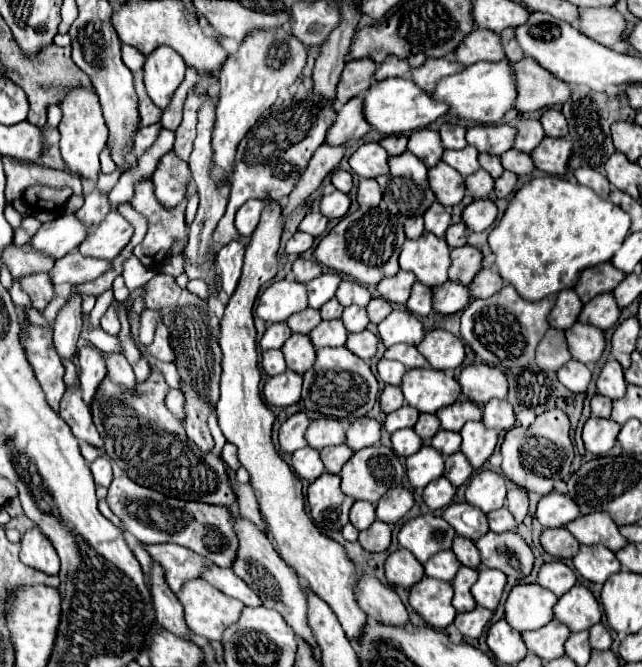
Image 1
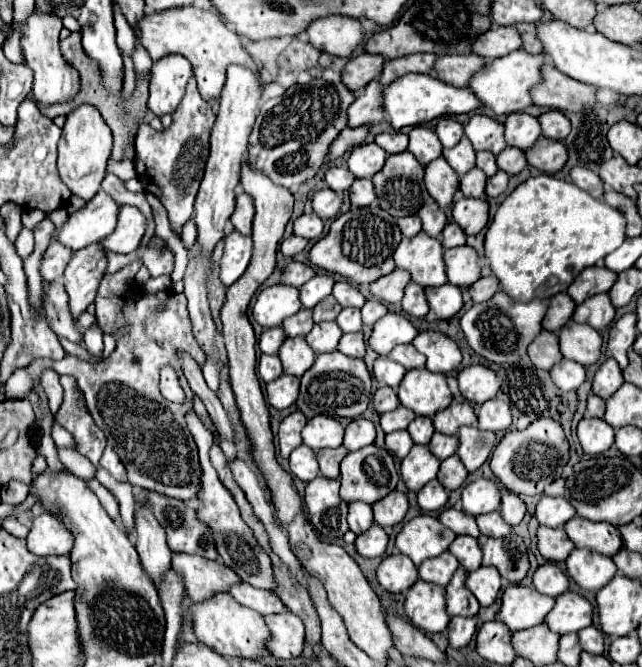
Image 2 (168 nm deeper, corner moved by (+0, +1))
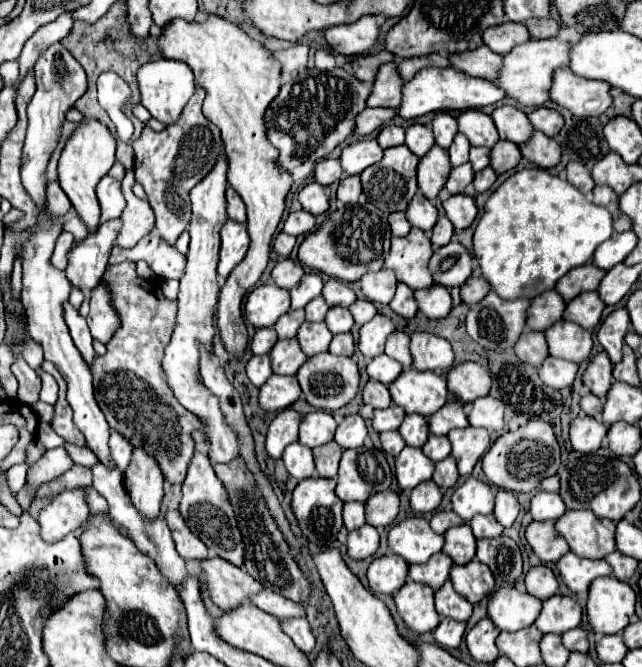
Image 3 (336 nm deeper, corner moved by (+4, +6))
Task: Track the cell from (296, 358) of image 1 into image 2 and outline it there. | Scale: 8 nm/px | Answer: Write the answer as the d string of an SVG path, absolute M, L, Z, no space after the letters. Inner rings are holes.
M289 337L279 349L279 359L283 365L285 375L301 377L315 361L315 353L305 341L305 337Z

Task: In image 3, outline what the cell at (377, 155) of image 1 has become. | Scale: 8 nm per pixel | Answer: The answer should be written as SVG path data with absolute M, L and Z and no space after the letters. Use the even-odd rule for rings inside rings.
M359 140L343 148L341 166L347 174L361 174L365 168L377 164L383 158L383 150L377 140Z

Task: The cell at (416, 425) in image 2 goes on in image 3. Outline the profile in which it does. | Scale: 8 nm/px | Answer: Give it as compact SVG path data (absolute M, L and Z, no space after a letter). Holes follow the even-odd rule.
M407 414L403 424L399 426L399 432L409 446L417 446L417 448L421 448L429 438L427 420L425 416L419 416L419 414Z

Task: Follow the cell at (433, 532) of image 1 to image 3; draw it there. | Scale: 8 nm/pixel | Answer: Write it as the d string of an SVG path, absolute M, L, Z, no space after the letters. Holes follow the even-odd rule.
M421 516L401 520L389 530L389 548L403 556L409 564L423 564L433 554L441 552L445 538L431 530L429 522Z

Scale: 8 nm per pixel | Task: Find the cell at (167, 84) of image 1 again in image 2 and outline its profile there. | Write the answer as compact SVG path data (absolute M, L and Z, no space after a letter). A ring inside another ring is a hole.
M167 55L165 59L153 63L147 103L149 111L157 117L173 113L185 95L191 75L191 63L181 55Z

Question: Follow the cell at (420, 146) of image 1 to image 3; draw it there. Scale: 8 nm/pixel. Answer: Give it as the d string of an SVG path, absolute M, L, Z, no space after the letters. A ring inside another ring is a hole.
M413 124L407 128L407 138L405 138L405 144L407 148L423 158L433 146L435 146L435 138L433 138L433 132L429 126L423 126L423 124Z

